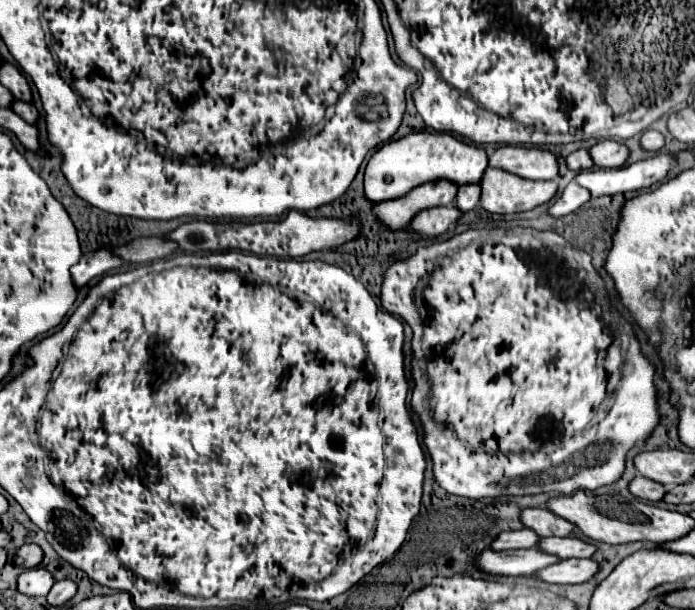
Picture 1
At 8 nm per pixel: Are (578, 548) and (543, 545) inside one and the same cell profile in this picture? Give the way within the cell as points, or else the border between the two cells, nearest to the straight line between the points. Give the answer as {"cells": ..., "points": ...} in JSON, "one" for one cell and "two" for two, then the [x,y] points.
{"cells":"one","points":[[560,545]]}

